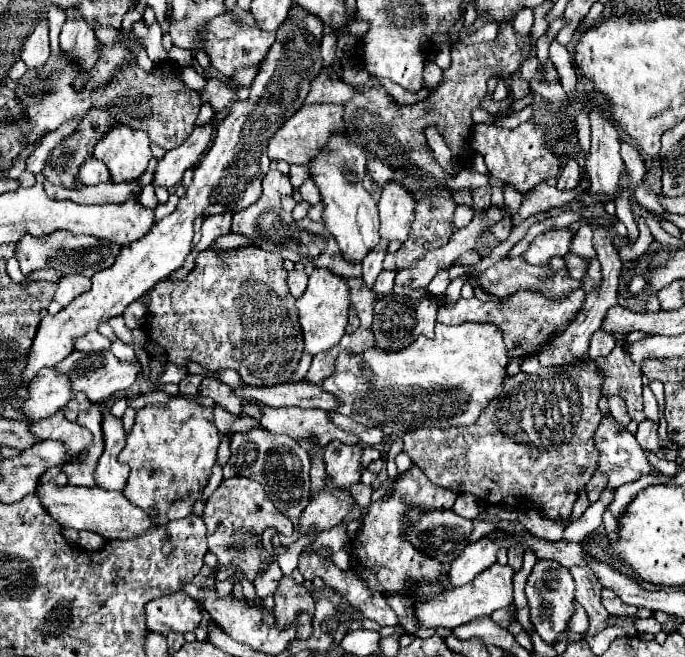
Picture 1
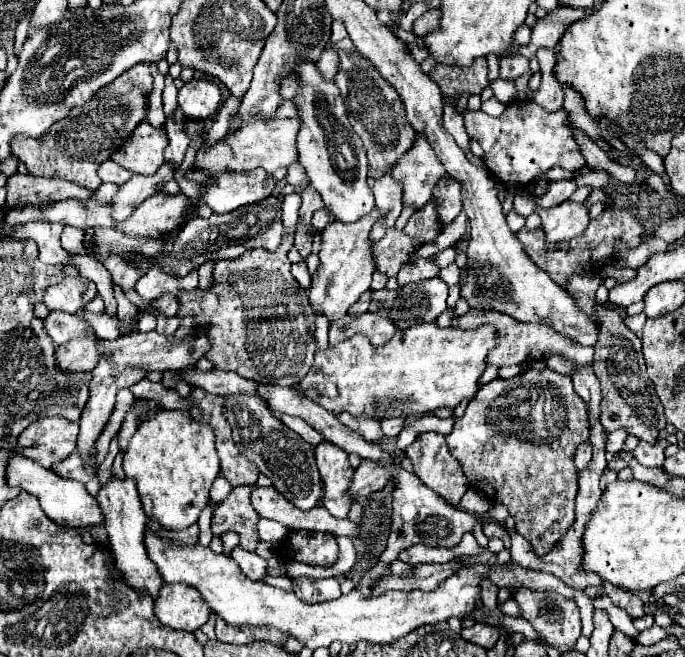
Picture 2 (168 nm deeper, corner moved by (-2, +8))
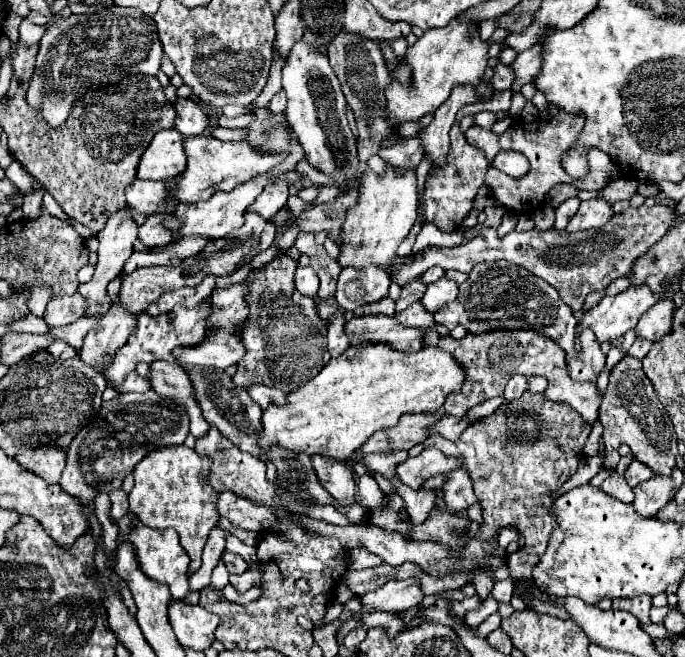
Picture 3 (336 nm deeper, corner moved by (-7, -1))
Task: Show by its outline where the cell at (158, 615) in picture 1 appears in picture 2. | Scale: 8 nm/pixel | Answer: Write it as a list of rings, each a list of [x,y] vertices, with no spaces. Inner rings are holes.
[[[164,583],[154,601],[154,615],[166,627],[192,633],[208,621],[210,607],[190,585]]]

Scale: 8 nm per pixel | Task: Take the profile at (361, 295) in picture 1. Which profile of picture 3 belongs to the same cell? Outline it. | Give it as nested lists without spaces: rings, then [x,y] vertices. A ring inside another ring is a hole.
[[[415,302],[415,306],[403,310],[401,314],[395,314],[393,318],[397,322],[405,324],[405,326],[413,326],[413,328],[419,328],[419,330],[429,330],[429,328],[433,328],[437,324],[433,320],[433,316],[427,310],[423,310],[421,302]]]

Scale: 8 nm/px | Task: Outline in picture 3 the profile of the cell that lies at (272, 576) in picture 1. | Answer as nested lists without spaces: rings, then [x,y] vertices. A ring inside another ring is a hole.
[[[223,552],[223,564],[227,566],[227,570],[229,570],[229,574],[243,574],[249,566],[247,566],[247,562],[239,556],[239,554],[231,554],[231,552]]]

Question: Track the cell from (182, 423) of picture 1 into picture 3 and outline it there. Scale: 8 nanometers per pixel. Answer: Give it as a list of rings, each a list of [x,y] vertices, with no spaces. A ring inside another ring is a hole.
[[[169,446],[169,448],[159,448],[153,450],[151,454],[147,454],[147,458],[143,458],[143,462],[139,462],[139,466],[135,466],[135,486],[129,494],[129,510],[139,518],[141,524],[145,526],[153,526],[159,530],[165,528],[175,528],[177,534],[181,536],[183,548],[187,550],[191,560],[191,574],[195,570],[199,570],[201,566],[201,552],[203,546],[209,540],[209,532],[217,526],[219,514],[215,510],[217,504],[217,492],[209,486],[207,476],[209,476],[209,468],[211,468],[211,460],[199,456],[195,450],[187,448],[187,446]]]

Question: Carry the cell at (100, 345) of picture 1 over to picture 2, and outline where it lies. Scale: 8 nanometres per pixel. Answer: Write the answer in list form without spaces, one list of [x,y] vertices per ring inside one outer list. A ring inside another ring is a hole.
[[[52,311],[44,319],[44,327],[50,333],[54,345],[62,345],[74,337],[84,337],[84,335],[94,335],[94,329],[90,323],[80,315],[80,313],[60,313]]]

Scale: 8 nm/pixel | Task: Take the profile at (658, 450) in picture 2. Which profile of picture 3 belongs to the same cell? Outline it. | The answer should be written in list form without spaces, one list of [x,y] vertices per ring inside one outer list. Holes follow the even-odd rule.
[[[633,460],[631,462],[631,466],[627,468],[627,472],[625,472],[625,480],[627,480],[627,484],[631,486],[631,488],[635,488],[635,486],[639,486],[639,482],[645,482],[645,480],[649,480],[653,476],[653,472],[651,470],[647,470],[647,466],[643,466],[641,462],[637,462],[637,460]]]

